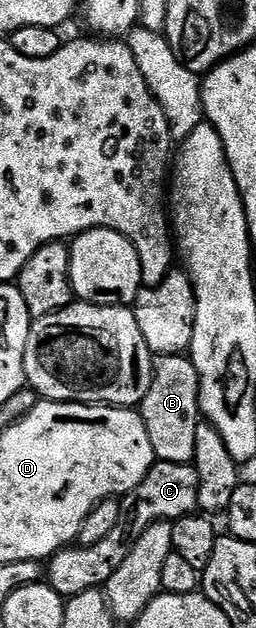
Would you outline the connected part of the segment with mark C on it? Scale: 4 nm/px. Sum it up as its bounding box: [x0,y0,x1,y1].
[47,462,198,597]

